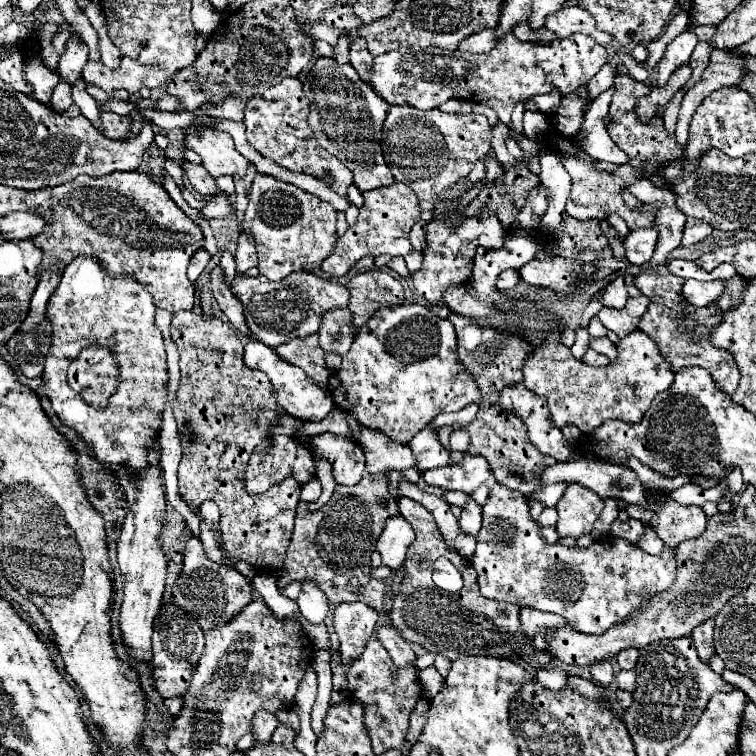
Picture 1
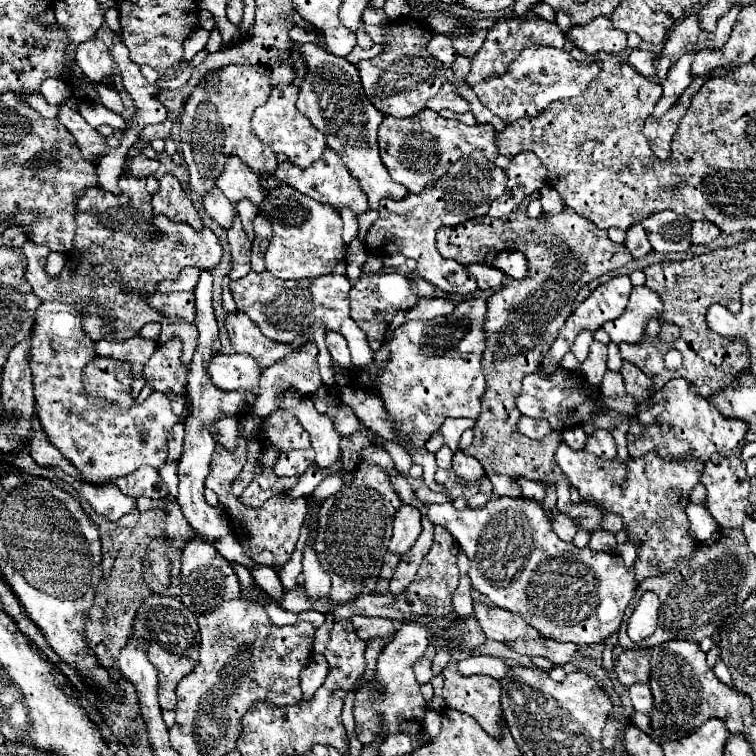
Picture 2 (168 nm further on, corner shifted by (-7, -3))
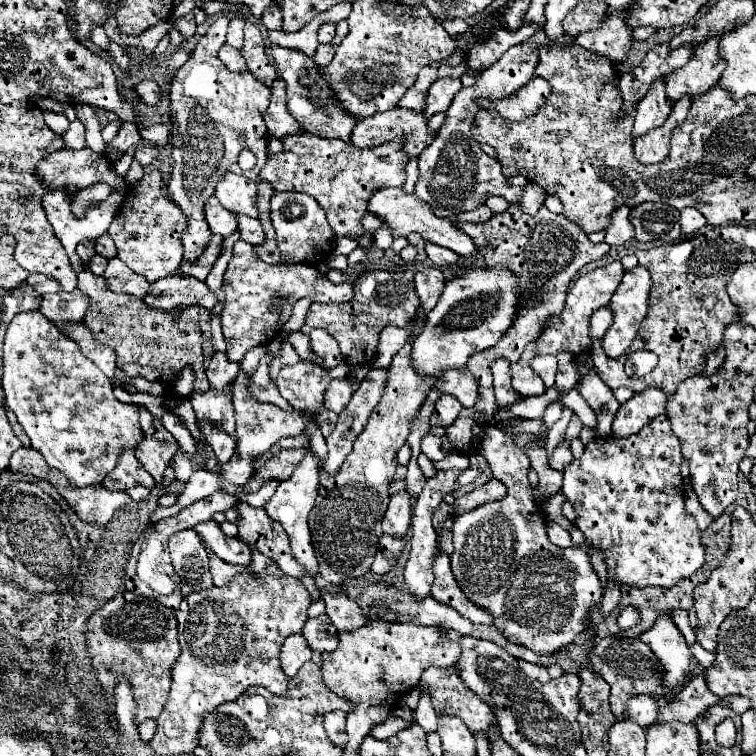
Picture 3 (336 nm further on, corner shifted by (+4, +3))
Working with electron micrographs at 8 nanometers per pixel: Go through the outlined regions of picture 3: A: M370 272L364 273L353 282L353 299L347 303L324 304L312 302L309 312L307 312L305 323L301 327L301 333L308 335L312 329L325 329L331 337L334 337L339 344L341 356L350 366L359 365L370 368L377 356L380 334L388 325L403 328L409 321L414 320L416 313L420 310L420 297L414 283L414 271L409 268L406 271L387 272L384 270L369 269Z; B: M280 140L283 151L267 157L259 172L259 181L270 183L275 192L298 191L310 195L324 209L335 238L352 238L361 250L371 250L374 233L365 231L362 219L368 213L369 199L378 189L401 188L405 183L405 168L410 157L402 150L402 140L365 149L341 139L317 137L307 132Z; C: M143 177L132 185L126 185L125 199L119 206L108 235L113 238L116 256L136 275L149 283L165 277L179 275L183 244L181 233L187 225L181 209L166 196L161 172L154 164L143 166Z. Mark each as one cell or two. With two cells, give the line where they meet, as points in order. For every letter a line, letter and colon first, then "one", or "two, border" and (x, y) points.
A: one
B: one
C: one

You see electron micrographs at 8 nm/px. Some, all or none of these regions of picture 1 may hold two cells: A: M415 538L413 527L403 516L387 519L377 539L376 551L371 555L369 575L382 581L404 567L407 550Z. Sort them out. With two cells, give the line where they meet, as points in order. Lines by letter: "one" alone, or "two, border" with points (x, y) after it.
A: two, border (375, 551), (383, 562), (393, 571)

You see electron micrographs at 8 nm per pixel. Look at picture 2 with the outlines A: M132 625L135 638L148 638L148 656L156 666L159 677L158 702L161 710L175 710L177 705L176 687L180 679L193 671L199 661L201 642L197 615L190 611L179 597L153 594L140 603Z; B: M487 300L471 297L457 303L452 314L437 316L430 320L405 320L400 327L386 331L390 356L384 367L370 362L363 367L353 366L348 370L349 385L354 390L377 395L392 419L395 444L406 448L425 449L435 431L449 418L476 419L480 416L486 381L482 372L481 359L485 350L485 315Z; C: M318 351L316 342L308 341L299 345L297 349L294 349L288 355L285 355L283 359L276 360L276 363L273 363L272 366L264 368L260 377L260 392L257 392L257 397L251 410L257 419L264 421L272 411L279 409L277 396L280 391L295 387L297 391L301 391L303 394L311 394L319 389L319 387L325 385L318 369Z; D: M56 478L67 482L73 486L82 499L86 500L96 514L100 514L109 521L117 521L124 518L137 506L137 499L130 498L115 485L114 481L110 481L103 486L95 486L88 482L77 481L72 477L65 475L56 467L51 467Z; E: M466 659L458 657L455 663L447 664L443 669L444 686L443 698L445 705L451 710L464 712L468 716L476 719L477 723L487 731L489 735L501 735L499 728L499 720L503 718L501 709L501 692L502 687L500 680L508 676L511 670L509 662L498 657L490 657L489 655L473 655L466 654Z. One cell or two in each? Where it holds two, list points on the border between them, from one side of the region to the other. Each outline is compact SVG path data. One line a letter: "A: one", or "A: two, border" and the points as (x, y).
A: one
B: one
C: one
D: one
E: two, border (455, 663), (456, 669), (462, 675), (478, 673), (493, 676), (499, 680)

